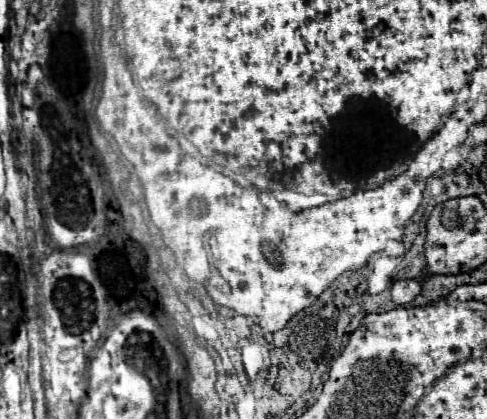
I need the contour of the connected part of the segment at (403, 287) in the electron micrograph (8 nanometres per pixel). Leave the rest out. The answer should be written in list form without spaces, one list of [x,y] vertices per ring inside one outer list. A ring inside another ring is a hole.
[[[415,279],[395,281],[391,287],[391,299],[395,305],[407,305],[419,295],[419,283]]]

